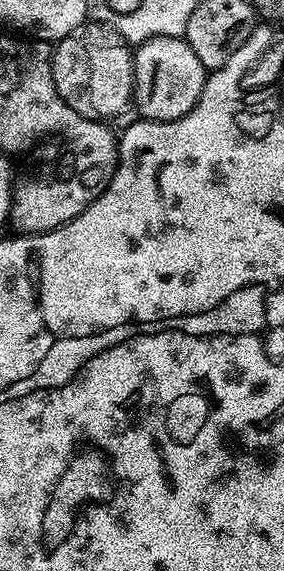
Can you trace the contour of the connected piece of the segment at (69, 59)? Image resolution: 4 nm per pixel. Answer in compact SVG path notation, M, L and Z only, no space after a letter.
M94 20L87 21L68 36L55 44L51 54L53 63L53 82L57 94L80 116L90 120L111 120L131 106L134 88L134 65L131 50L126 49L128 41L118 29Z

